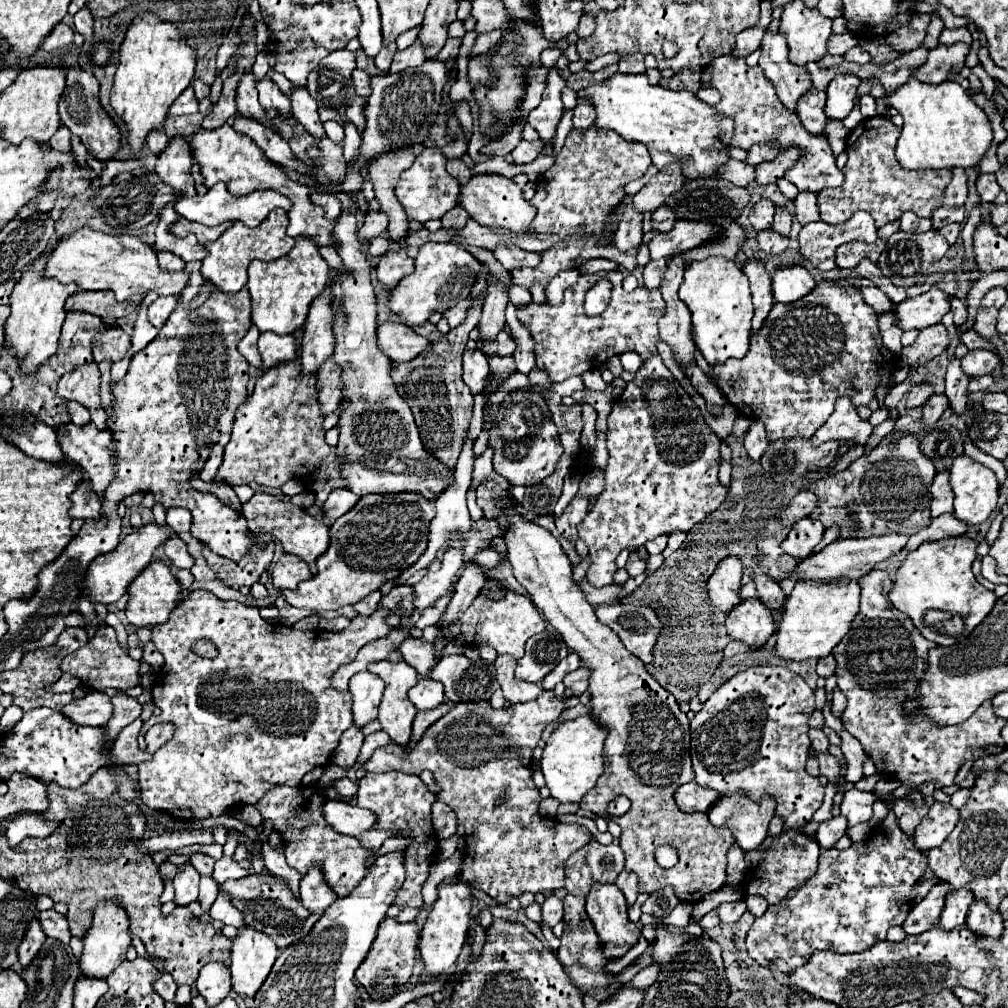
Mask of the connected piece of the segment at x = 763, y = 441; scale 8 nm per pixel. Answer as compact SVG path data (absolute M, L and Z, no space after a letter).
M754 420L744 436L744 448L752 460L760 460L762 452L768 448L768 438L764 432L764 424Z

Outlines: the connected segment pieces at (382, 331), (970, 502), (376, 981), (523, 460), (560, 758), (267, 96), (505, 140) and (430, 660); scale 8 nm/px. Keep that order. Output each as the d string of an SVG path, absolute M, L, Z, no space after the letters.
M398 320L382 322L376 330L376 342L392 362L408 362L430 346L426 338Z
M966 454L954 460L950 468L950 486L954 492L954 516L968 526L982 524L996 508L996 474Z
M384 918L378 928L378 936L366 956L366 960L356 970L356 980L368 990L372 1000L390 1000L404 984L410 982L414 972L414 960L418 954L420 938L418 922L398 922L396 918Z
M524 394L516 398L518 402L502 408L500 418L492 424L490 444L494 446L494 470L504 476L512 486L532 486L554 474L556 462L564 454L560 444L560 434L556 424L552 424L552 414L542 396Z
M590 714L578 716L576 720L570 720L552 732L540 760L540 770L544 774L552 798L556 798L562 804L572 804L572 802L580 802L582 796L590 788L594 788L598 776L604 770L604 760L602 760L604 740L606 740L604 730L592 720Z
M264 76L262 80L256 82L256 88L260 92L260 104L268 110L268 108L276 108L280 116L292 116L290 112L290 100L284 92L280 92L280 88L268 78Z
M518 122L500 140L488 142L488 146L484 146L482 152L484 154L494 154L494 156L506 156L506 154L510 154L518 146L518 142L522 140L522 130L524 130L524 122Z
M406 638L402 644L400 644L400 652L404 656L404 660L416 668L416 672L424 678L424 676L430 676L432 668L436 666L438 658L436 658L436 650L434 650L434 644L430 642L424 642L422 638Z

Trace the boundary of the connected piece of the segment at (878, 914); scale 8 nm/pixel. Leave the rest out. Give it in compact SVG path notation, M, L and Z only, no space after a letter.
M890 812L880 826L870 830L866 840L854 842L848 850L842 852L836 848L822 850L816 874L800 888L792 890L792 896L786 896L778 906L768 906L764 916L754 920L746 938L748 954L760 966L788 974L790 970L802 966L814 950L832 950L838 954L862 952L874 942L886 940L888 928L904 924L912 908L910 892L926 868L926 856L914 848L912 840L900 830L894 812Z

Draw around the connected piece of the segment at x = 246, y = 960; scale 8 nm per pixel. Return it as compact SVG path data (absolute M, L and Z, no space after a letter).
M250 926L238 928L238 934L232 938L230 952L232 988L238 994L254 996L272 970L276 956L278 948L268 934L256 932Z

